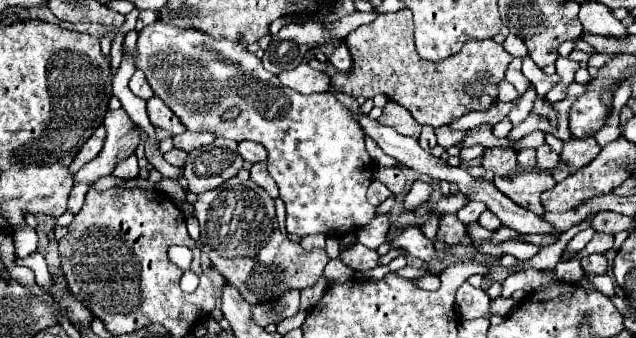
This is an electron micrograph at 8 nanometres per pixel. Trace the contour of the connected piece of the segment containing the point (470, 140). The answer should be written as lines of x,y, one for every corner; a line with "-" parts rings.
480,125
470,131
470,135
466,137
466,141
460,147
470,147
476,143
480,143
484,147
496,147
496,145
500,145
500,139
492,135
492,129
488,125

